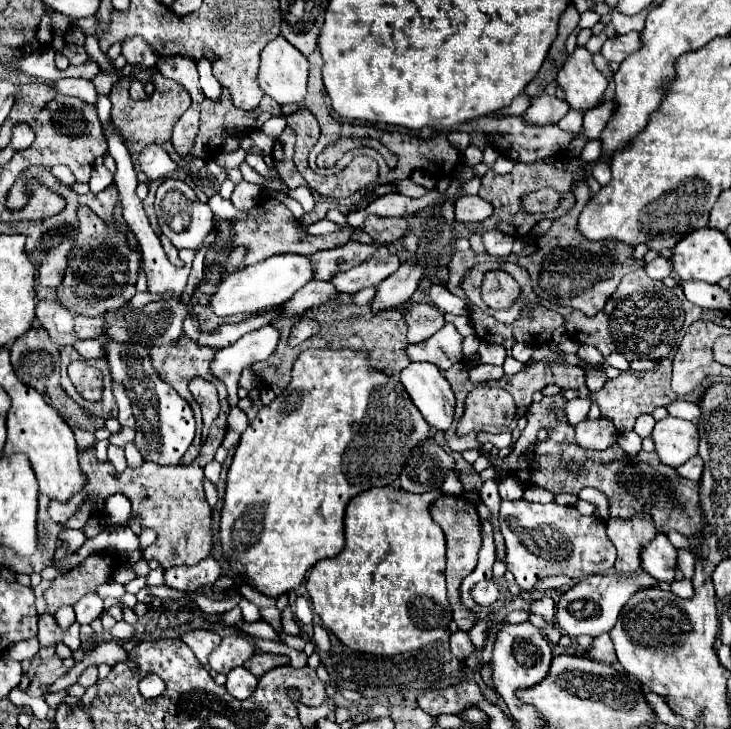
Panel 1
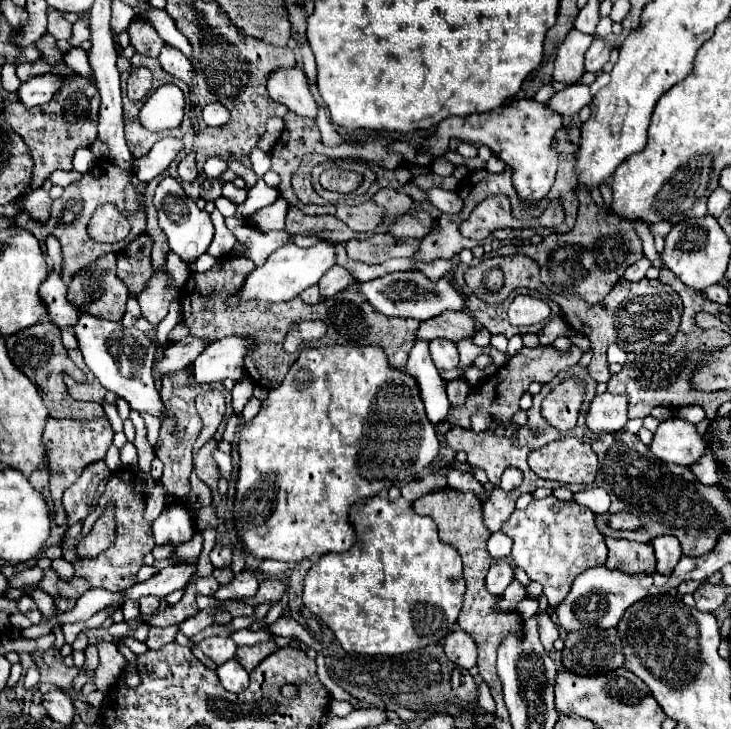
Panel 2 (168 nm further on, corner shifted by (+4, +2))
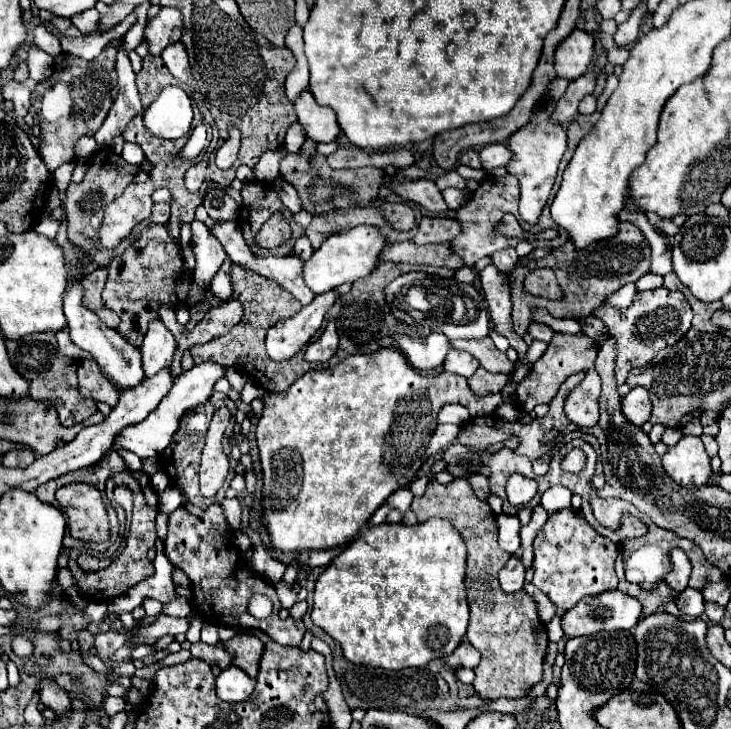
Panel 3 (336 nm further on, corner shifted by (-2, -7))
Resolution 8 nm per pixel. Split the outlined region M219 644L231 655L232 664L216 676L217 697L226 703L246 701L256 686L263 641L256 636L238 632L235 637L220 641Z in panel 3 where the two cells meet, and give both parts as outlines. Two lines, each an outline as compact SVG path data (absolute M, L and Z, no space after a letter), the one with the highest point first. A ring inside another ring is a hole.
M238 632L235 637L220 641L223 649L231 655L232 665L243 669L248 677L257 678L259 662L263 655L264 644L256 636Z
M231 664L216 676L215 692L220 701L240 703L251 696L255 686L256 679L248 677L243 669Z

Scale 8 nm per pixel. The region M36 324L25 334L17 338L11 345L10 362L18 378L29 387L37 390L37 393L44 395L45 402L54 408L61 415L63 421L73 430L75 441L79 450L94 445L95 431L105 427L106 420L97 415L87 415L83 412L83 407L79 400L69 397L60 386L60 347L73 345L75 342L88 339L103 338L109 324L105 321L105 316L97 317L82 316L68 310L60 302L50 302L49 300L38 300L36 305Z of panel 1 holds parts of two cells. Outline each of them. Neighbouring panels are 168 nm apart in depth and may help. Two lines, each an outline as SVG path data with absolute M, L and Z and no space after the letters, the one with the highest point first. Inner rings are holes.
M38 300L36 324L45 328L57 347L73 345L75 342L103 338L109 324L105 316L82 316L68 310L60 302Z
M41 325L31 327L26 330L25 334L17 338L17 341L9 349L10 362L15 374L24 385L32 387L37 390L37 393L44 395L45 402L61 415L63 421L73 430L78 449L83 450L89 445L94 445L96 443L95 431L105 427L106 420L103 417L97 417L97 415L85 414L79 400L69 397L60 386L60 347L52 342L45 328L42 328Z

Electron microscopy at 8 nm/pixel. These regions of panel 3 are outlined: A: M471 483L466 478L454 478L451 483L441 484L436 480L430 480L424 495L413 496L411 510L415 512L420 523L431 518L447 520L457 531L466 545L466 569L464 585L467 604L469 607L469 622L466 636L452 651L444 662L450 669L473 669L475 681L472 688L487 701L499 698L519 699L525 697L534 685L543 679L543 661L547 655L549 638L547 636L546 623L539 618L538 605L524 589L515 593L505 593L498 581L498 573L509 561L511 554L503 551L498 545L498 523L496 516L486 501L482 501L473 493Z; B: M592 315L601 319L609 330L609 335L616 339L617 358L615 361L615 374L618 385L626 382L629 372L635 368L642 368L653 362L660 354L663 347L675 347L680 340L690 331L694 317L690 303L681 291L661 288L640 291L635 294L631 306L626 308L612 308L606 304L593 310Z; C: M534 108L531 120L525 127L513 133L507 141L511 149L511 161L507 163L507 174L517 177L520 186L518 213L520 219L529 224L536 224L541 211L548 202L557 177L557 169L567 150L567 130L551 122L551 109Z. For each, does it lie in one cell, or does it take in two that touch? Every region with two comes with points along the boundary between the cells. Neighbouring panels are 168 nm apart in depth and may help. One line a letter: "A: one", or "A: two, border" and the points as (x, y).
A: two, border (465, 638), (480, 655), (478, 663), (472, 668)
B: one
C: one

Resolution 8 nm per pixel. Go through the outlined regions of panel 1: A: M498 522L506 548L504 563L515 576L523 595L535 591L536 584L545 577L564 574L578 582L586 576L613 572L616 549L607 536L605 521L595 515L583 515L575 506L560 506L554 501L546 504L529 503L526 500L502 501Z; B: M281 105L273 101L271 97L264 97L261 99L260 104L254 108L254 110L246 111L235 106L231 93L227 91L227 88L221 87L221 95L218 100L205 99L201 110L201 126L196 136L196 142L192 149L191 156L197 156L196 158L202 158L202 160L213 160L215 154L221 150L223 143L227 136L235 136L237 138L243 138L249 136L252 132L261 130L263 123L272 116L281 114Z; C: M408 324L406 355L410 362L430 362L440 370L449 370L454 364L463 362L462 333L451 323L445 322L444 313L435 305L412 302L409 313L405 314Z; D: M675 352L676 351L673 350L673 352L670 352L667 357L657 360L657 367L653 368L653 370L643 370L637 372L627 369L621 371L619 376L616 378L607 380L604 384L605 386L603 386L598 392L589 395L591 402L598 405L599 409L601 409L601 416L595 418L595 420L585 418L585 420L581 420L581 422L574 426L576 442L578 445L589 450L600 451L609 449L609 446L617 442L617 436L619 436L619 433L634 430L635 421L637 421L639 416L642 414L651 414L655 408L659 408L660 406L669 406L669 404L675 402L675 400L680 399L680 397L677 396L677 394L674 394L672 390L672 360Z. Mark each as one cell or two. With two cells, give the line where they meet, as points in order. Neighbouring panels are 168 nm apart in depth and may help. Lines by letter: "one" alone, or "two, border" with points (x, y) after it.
A: one
B: one
C: two, border (447, 323), (428, 338), (409, 344)
D: two, border (601, 416), (607, 417), (613, 423), (618, 433)

